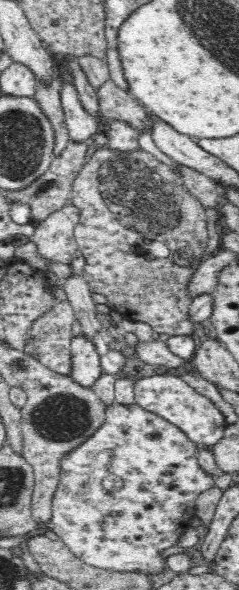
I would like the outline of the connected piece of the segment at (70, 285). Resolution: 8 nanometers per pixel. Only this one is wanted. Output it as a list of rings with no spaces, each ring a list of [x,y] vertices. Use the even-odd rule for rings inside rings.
[[[69,266],[71,267],[71,274],[61,280],[61,287],[74,308],[76,319],[83,327],[83,335],[91,338],[95,332],[102,331],[102,324],[98,319],[99,311],[96,308],[97,304],[91,297],[92,292],[88,282],[81,274],[73,273],[72,266]]]

